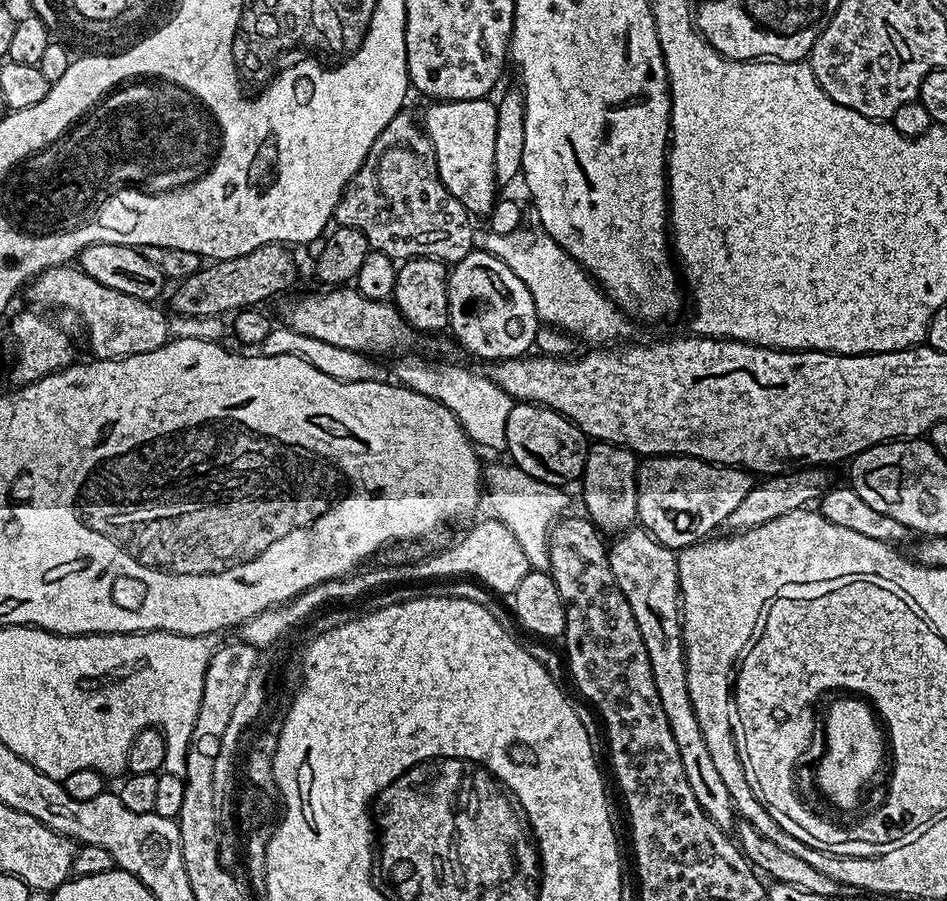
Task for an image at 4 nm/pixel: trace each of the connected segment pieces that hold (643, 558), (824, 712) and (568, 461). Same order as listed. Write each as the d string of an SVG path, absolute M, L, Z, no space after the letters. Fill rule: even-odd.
M632 526L619 533L611 541L608 548L608 568L614 574L614 582L618 582L618 590L630 602L630 610L634 610L634 618L638 622L638 630L642 634L642 642L646 642L646 654L650 654L650 670L654 674L654 686L658 686L658 702L662 702L662 711L666 713L666 722L670 722L670 734L674 734L674 743L678 746L678 754L682 754L682 770L686 770L686 782L690 782L690 790L694 790L694 798L698 798L698 806L706 810L706 814L717 826L728 830L737 823L736 807L730 798L730 790L726 790L726 782L714 767L710 758L710 749L706 746L706 737L702 735L702 726L698 726L698 718L694 714L694 706L690 702L690 686L686 686L686 662L684 661L684 626L680 615L680 583L678 582L677 553L673 549L662 546L645 528Z
M828 687L826 700L820 702L820 712L810 716L811 728L809 728L806 752L808 758L802 760L796 772L812 770L812 786L808 782L802 782L800 790L796 792L796 801L800 803L804 811L815 813L823 824L832 824L832 827L840 827L841 830L859 828L866 820L873 819L876 813L883 811L882 798L886 794L886 786L893 784L894 770L896 770L896 754L894 754L894 739L890 732L889 720L881 712L880 705L874 702L864 702L854 694L852 690L841 687ZM826 790L832 796L826 794L812 794Z
M516 402L506 412L506 442L511 463L520 467L526 474L542 482L568 486L571 480L579 481L586 462L589 441L584 432L572 420L567 420L560 412L531 402Z

